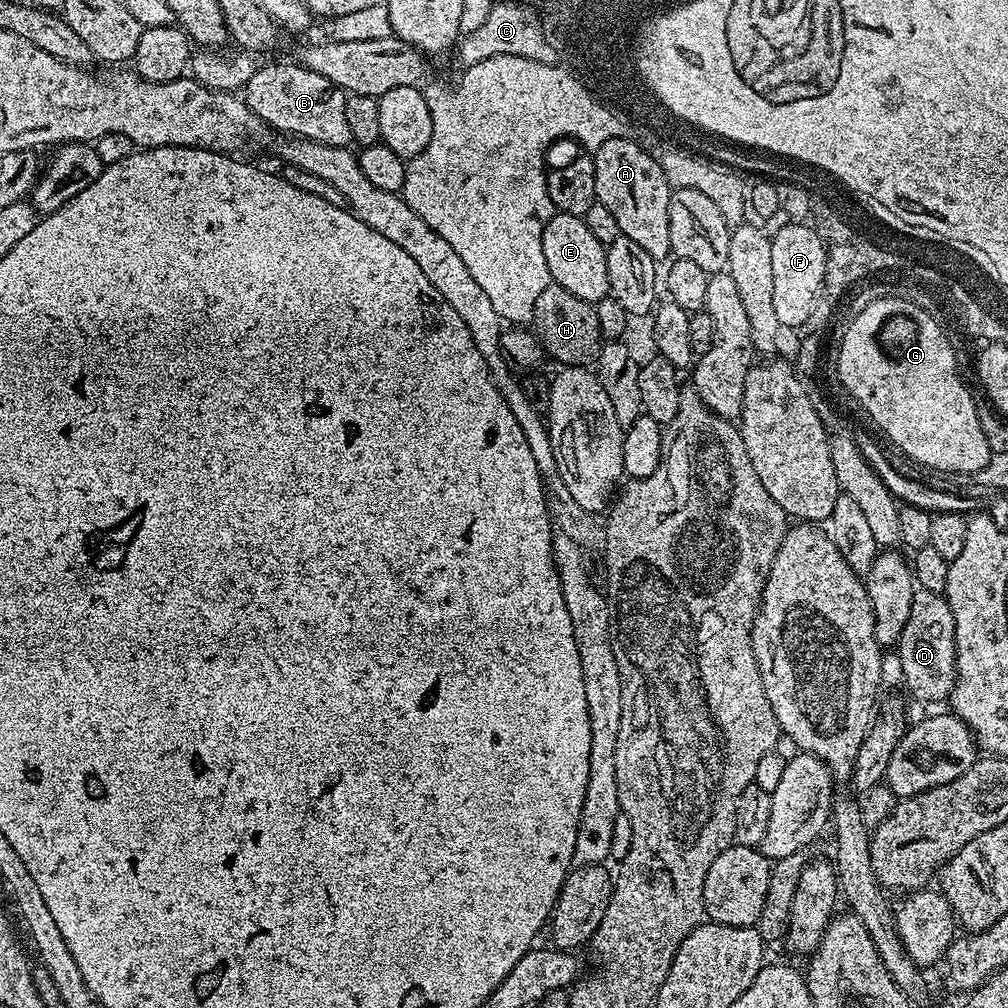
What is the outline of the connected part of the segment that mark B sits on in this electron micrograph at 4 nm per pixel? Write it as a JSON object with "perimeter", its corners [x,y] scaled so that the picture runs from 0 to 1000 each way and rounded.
{"perimeter":[[[297,62],[255,66],[240,88],[240,98],[248,110],[256,113],[256,117],[275,132],[337,147],[345,147],[350,142],[343,121],[342,94],[341,88],[319,77],[319,73],[312,73],[312,69],[300,66]]]}

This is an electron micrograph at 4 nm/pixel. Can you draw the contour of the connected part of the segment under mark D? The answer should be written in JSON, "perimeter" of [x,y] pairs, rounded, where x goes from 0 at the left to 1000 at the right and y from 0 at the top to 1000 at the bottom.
{"perimeter":[[[910,582],[907,597],[903,597],[903,609],[899,621],[895,621],[891,646],[893,646],[893,667],[897,670],[897,679],[907,693],[914,694],[917,698],[925,698],[928,694],[939,695],[943,691],[944,682],[948,676],[948,638],[946,609],[942,605],[939,591],[927,585]]]}

